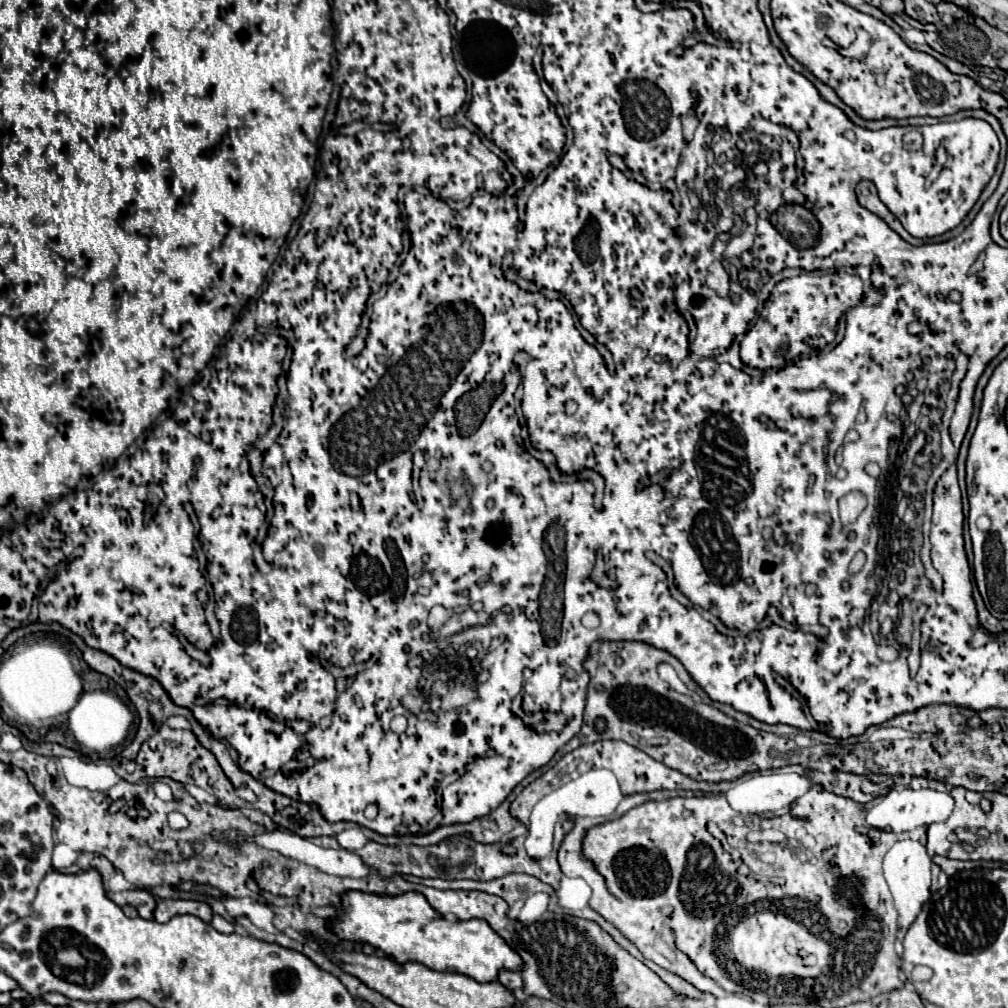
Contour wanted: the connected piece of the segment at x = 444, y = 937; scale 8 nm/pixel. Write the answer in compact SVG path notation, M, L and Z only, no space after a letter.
M348 891L342 895L342 917L334 917L330 923L330 929L340 935L340 939L348 941L362 941L376 949L380 949L384 955L392 955L398 963L416 961L422 963L434 971L450 971L450 973L462 973L468 975L480 983L484 981L496 981L498 973L502 969L508 971L520 971L524 969L524 961L496 931L484 921L484 919L470 919L470 921L448 921L442 915L430 907L430 903L420 893L404 893L396 897L382 897L382 895L370 895L360 891Z

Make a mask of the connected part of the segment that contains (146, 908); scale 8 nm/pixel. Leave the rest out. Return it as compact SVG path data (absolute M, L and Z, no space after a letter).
M132 889L132 891L122 891L122 893L110 893L110 899L116 903L116 905L134 905L140 913L140 917L144 919L154 919L152 911L156 909L156 897L146 891L146 889Z

